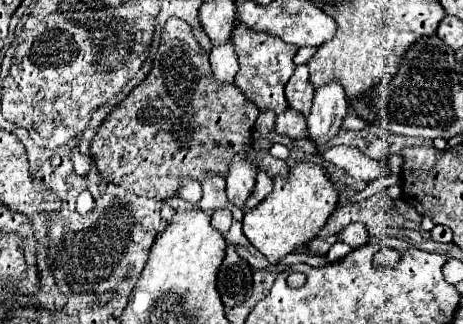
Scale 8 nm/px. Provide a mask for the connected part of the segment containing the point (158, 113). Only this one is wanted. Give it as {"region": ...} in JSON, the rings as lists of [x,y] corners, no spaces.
{"region":[[[170,18],[164,26],[162,40],[154,56],[154,68],[142,80],[142,84],[138,84],[138,88],[134,88],[128,94],[128,98],[122,100],[104,120],[104,126],[100,126],[92,142],[92,158],[96,168],[108,182],[154,200],[168,200],[172,196],[178,196],[180,182],[184,178],[202,182],[212,174],[226,176],[230,170],[232,158],[242,152],[246,152],[246,156],[254,160],[256,168],[264,170],[270,178],[286,176],[288,164],[284,160],[274,158],[268,151],[250,152],[250,144],[252,144],[250,130],[258,114],[260,112],[256,112],[254,104],[248,104],[244,100],[238,86],[234,84],[220,86],[212,78],[208,52],[196,42],[192,28],[182,20]]]}

